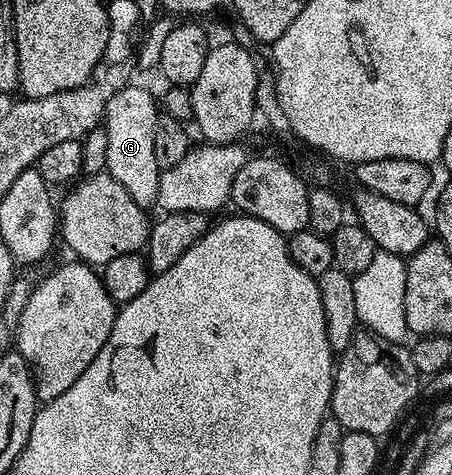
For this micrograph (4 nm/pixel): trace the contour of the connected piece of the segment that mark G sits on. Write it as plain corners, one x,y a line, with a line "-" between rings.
128,84
115,92
106,106
103,128
107,132
107,164
105,170
123,188
135,204
146,208
157,206
161,169
155,162
154,141
159,119
159,102
149,90

